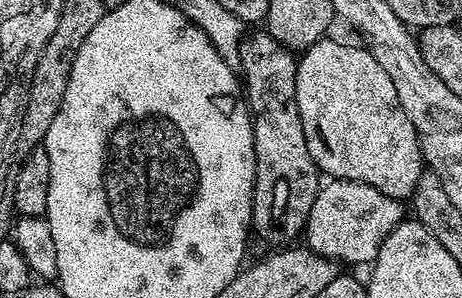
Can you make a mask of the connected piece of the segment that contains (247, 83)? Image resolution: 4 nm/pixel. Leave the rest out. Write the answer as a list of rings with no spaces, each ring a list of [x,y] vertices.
[[[267,31],[249,32],[240,43],[239,72],[242,74],[242,92],[252,114],[254,131],[254,155],[256,156],[256,182],[252,192],[251,232],[256,233],[268,247],[284,247],[295,237],[299,238],[308,222],[310,207],[322,184],[322,174],[316,168],[314,159],[310,159],[310,147],[306,147],[306,135],[302,131],[302,119],[298,115],[296,98],[296,63],[297,54],[288,49]]]

